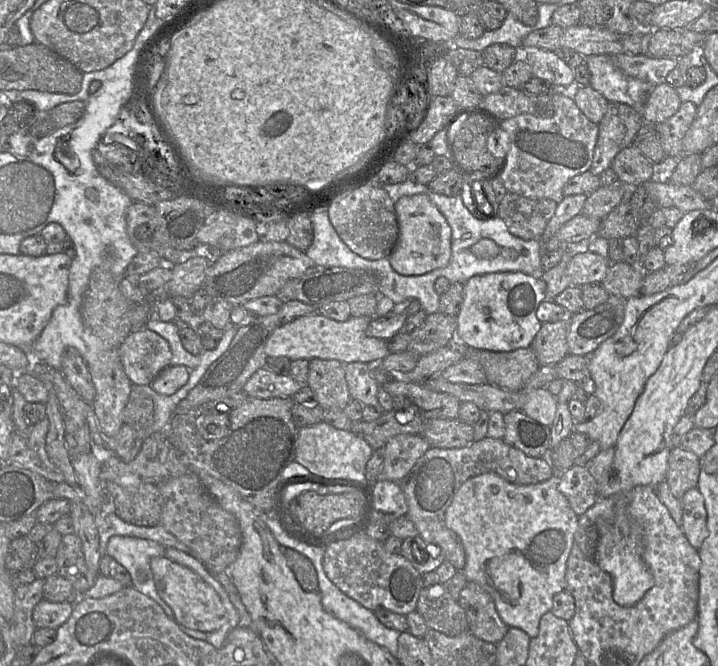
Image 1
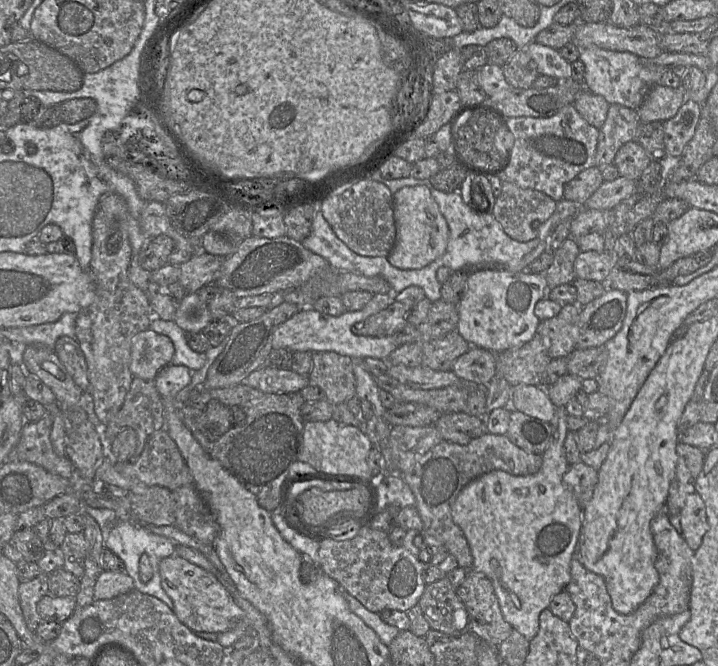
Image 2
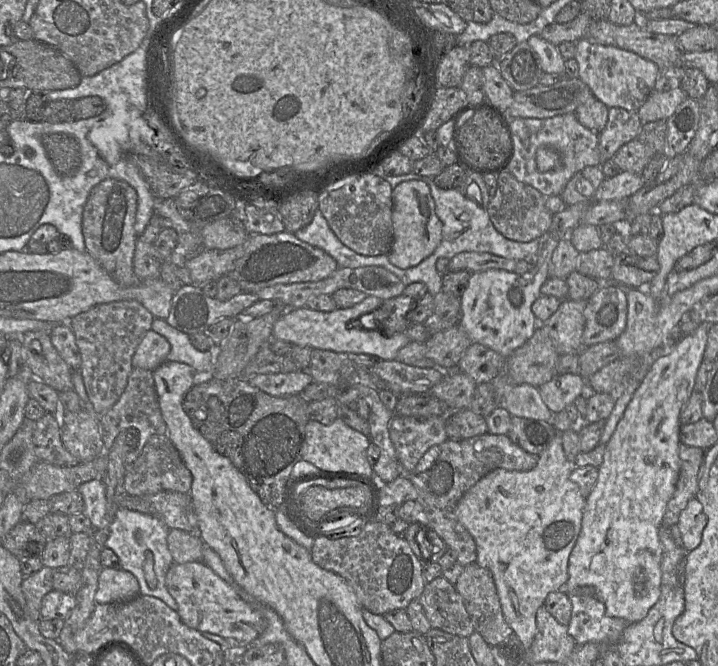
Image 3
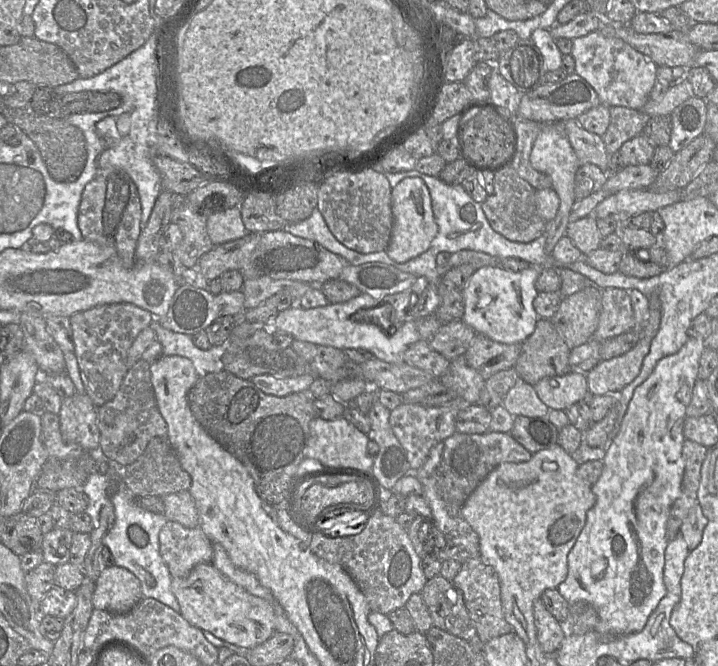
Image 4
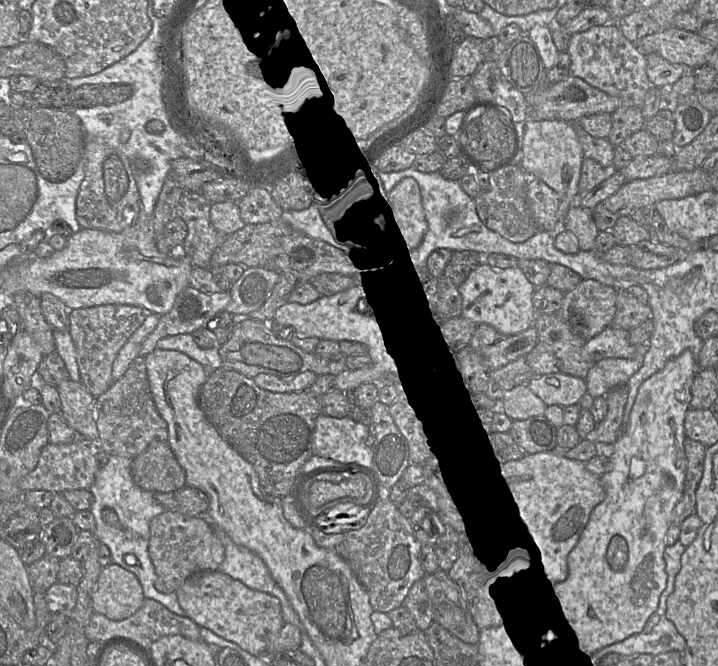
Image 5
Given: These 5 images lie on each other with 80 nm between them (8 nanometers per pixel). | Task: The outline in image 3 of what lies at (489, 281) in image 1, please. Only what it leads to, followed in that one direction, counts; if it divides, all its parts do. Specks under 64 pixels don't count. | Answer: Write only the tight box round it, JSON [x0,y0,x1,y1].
[460,232,562,358]

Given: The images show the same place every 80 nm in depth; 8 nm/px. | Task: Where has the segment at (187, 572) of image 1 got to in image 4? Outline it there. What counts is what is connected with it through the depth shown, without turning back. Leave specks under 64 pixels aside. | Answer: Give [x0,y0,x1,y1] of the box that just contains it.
[171,563,275,649]

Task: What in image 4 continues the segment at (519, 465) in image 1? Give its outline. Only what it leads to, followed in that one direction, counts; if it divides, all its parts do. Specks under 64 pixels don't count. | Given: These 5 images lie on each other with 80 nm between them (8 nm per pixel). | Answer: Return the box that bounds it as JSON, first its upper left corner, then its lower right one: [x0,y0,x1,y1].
[412,431,532,563]

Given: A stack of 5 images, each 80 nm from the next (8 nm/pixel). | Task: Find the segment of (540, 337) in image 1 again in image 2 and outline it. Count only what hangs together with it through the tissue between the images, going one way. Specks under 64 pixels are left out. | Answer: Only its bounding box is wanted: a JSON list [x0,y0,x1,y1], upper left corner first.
[538,304,581,359]

